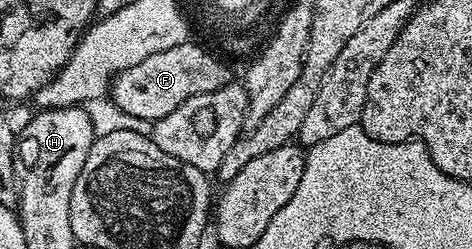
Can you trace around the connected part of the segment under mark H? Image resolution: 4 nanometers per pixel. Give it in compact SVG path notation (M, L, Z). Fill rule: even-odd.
M83 106L49 107L37 110L36 116L19 132L22 145L16 145L16 153L34 157L34 165L38 167L38 175L46 177L46 183L74 183L78 181L78 173L82 173L82 165L86 165L86 157L92 148L94 130L92 119Z

